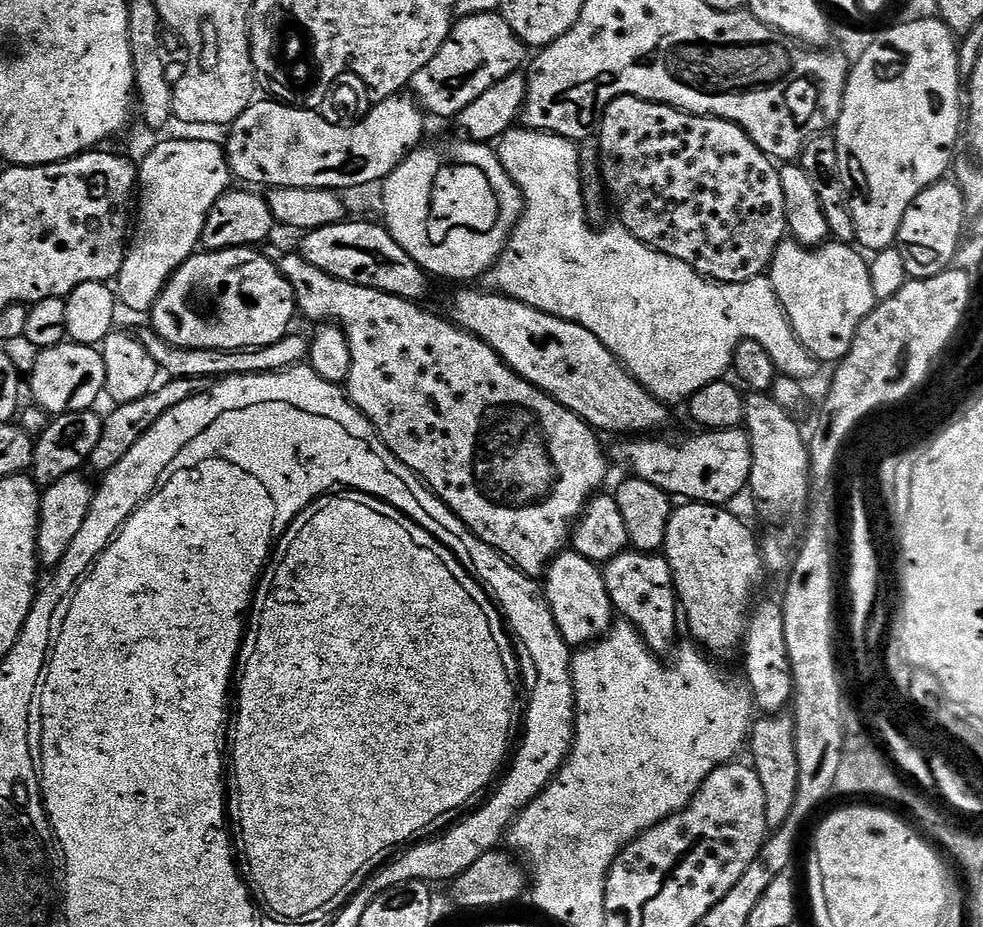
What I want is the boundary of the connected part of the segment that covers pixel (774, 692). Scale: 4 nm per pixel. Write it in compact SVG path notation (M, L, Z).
M776 602L774 604L758 604L755 605L754 611L747 621L742 641L744 672L748 675L746 683L751 691L755 707L761 713L780 714L793 703L793 692L795 690L790 653L786 646L783 610L781 605Z

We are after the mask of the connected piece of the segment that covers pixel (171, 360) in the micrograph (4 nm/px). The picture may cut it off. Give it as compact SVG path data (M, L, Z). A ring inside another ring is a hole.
M144 326L142 330L139 329L138 335L142 346L146 347L161 371L171 379L202 377L210 380L226 376L264 375L267 372L283 371L285 368L295 368L303 365L308 359L308 347L310 345L307 335L295 336L295 334L289 334L264 348L244 349L242 351L206 351L204 348L176 348L161 338L150 326Z

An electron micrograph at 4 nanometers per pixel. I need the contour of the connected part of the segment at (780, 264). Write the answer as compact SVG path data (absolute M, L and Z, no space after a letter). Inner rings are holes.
M786 238L772 259L770 279L790 326L808 353L821 362L844 359L859 324L878 303L874 286L870 286L869 261L859 254L852 244L825 242L819 248L805 248Z

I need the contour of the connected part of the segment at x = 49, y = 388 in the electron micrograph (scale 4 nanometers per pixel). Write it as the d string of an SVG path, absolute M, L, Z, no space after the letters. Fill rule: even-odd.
M65 342L39 353L32 368L32 396L35 407L44 409L49 417L65 416L67 412L95 409L96 399L105 395L106 366L104 353L91 344Z

